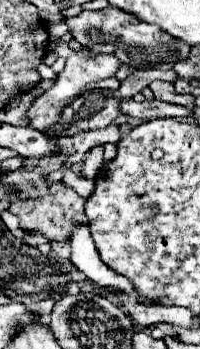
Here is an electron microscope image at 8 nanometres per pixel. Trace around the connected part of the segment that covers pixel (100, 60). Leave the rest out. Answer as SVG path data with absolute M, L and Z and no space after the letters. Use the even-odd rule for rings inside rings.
M90 49L86 51L74 51L68 61L66 61L66 69L58 75L58 81L52 89L48 89L42 97L36 99L36 103L30 107L30 125L34 125L38 131L46 131L52 123L56 123L56 119L60 117L60 111L72 101L78 97L78 93L88 85L88 83L96 83L96 81L102 81L102 79L108 79L108 77L114 77L114 73L118 71L120 63L114 55L98 55L92 51L92 57L88 57Z

